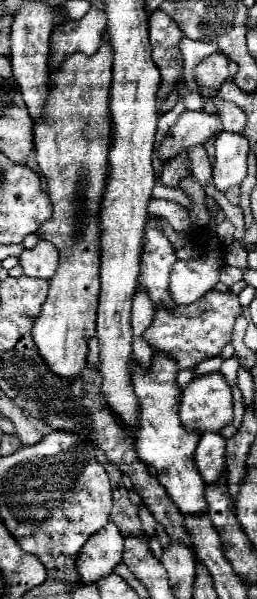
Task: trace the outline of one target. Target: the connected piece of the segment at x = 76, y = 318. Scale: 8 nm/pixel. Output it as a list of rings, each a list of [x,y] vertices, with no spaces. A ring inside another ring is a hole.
[[[103,39],[101,49],[87,57],[83,53],[73,53],[65,63],[61,63],[59,71],[51,71],[51,95],[45,105],[43,121],[35,125],[35,153],[37,163],[47,177],[49,199],[53,205],[53,217],[41,225],[37,231],[41,239],[51,241],[59,249],[59,267],[51,277],[51,289],[45,305],[33,325],[33,341],[37,345],[39,355],[47,361],[47,365],[59,377],[73,379],[87,361],[87,339],[95,335],[95,317],[97,317],[97,301],[99,301],[99,263],[101,263],[101,247],[99,247],[99,209],[103,199],[103,189],[107,181],[107,153],[109,153],[109,89],[111,89],[111,63],[113,49],[109,39]]]

